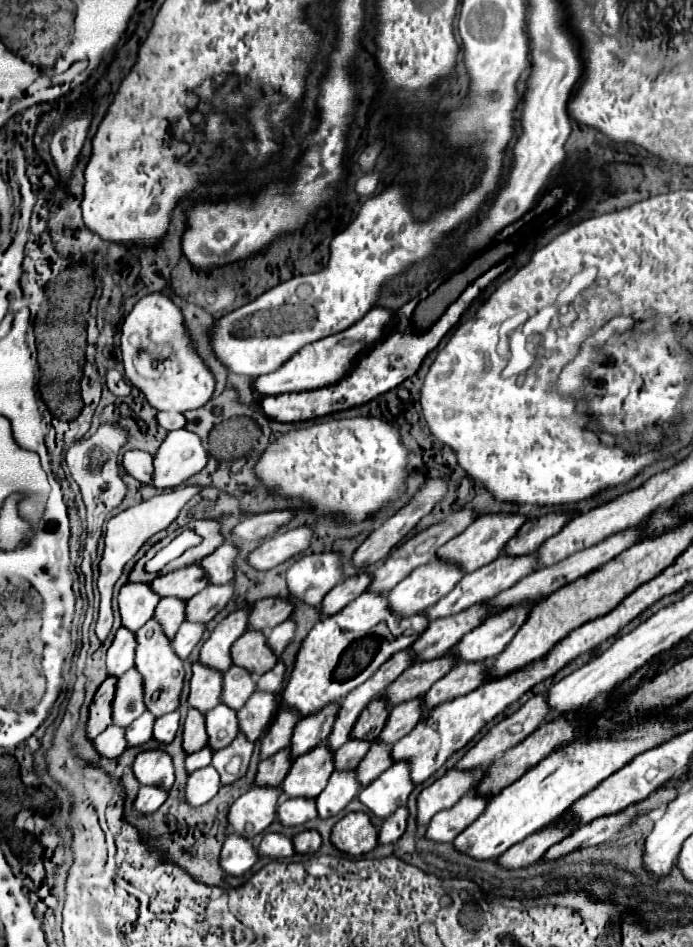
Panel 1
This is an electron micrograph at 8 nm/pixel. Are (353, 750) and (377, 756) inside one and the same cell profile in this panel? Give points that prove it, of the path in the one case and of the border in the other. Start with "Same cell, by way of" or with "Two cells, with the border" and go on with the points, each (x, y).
Two cells, with the border (355, 769), (359, 765), (359, 762), (361, 762), (361, 760), (365, 757), (365, 754), (367, 754), (367, 752), (369, 751), (371, 743)

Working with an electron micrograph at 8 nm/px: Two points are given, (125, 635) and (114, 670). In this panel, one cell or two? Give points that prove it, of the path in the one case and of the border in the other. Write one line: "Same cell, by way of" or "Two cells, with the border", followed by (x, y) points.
Same cell, by way of (113, 660)

